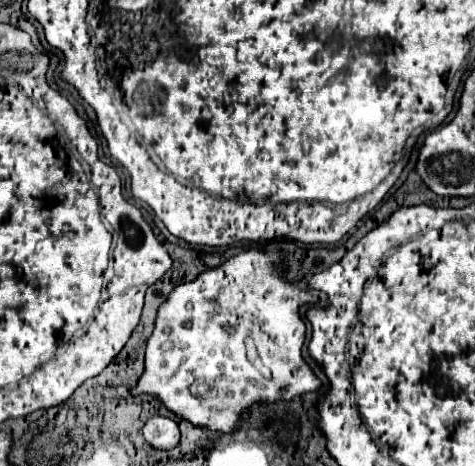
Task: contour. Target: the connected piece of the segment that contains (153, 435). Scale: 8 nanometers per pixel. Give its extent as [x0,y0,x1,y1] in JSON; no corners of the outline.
[144,416,180,450]

